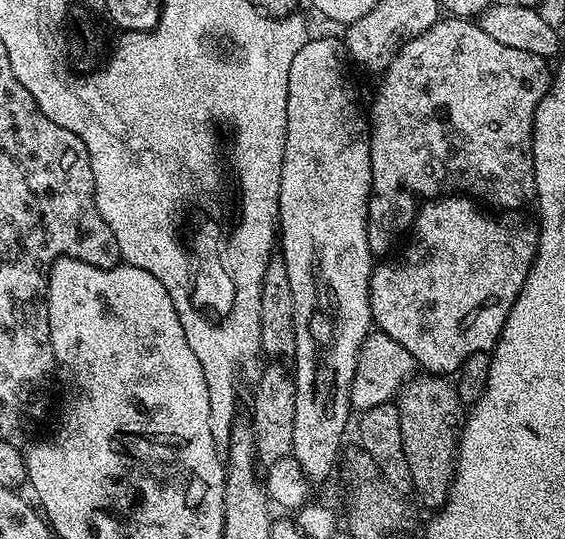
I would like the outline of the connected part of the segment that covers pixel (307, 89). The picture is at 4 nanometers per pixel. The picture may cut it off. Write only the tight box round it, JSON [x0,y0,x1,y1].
[278,38,372,472]

